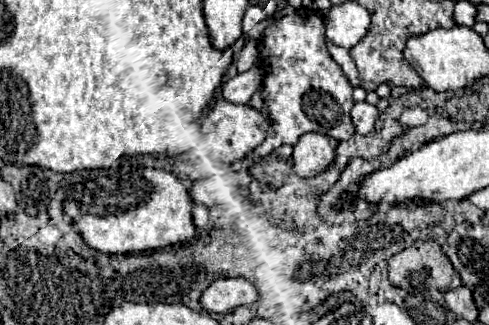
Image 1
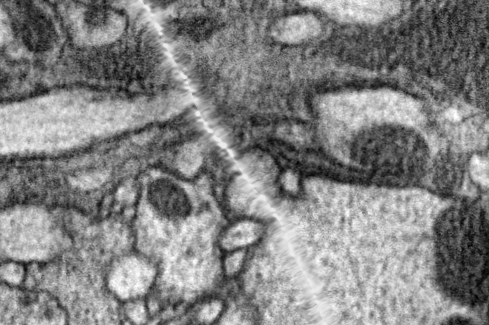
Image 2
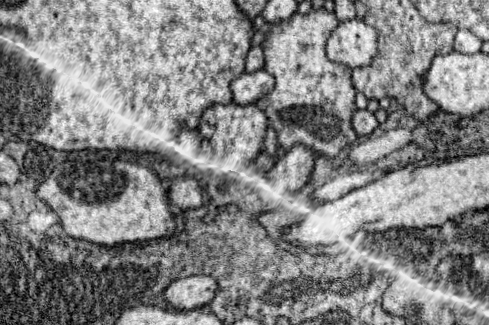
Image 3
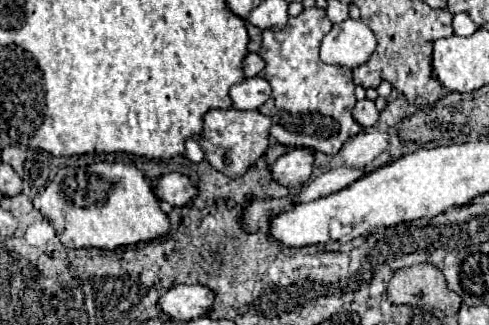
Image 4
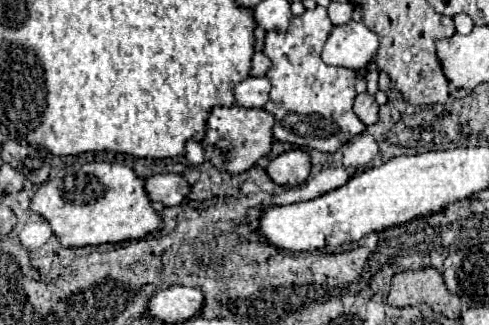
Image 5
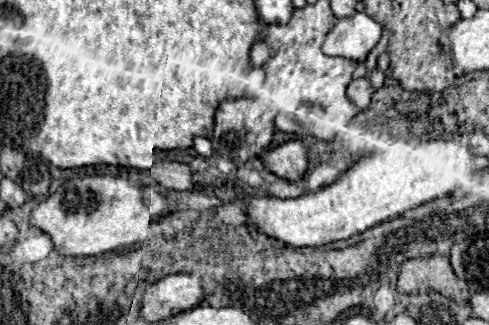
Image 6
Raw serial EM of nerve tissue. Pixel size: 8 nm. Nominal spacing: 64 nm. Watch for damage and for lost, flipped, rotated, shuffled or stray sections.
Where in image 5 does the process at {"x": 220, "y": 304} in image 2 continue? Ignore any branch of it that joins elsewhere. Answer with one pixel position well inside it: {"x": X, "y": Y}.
{"x": 274, "y": 15}

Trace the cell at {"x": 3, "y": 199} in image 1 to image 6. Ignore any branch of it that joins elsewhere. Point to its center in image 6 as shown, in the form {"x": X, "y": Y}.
{"x": 13, "y": 196}

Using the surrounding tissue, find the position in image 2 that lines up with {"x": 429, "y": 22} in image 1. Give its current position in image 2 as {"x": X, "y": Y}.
{"x": 50, "y": 271}

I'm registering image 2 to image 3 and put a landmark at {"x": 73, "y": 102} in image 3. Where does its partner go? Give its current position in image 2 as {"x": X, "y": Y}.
{"x": 409, "y": 235}

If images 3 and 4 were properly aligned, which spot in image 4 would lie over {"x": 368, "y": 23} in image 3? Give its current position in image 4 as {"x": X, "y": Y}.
{"x": 362, "y": 19}

